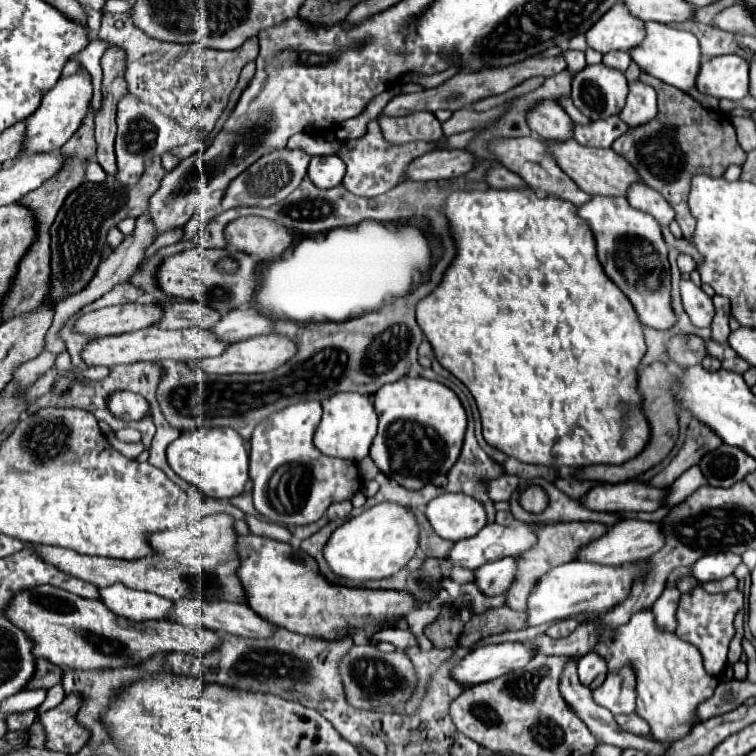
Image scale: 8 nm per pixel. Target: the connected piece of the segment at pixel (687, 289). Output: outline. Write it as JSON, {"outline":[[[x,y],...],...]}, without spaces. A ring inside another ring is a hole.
{"outline":[[[690,279],[680,281],[680,295],[682,295],[684,311],[688,313],[692,325],[710,327],[712,317],[714,317],[712,299],[700,287],[696,287]]]}

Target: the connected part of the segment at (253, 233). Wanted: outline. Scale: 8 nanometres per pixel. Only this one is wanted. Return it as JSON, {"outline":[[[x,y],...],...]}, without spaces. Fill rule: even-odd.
{"outline":[[[252,215],[228,223],[224,237],[228,247],[248,255],[258,255],[262,261],[280,257],[292,245],[292,235],[282,225]]]}

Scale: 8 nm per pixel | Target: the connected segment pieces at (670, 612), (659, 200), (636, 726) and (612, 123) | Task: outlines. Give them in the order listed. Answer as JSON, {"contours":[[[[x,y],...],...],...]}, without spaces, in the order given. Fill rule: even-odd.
{"contours":[[[[664,589],[662,595],[656,599],[656,603],[652,605],[652,611],[656,615],[656,623],[660,625],[660,629],[664,631],[674,631],[676,629],[676,601],[680,599],[680,591],[674,589]]],[[[632,183],[628,187],[626,199],[634,209],[650,213],[660,225],[670,225],[670,221],[674,219],[674,209],[668,205],[668,201],[648,185]]],[[[632,713],[632,715],[616,715],[614,719],[616,719],[618,727],[624,729],[624,731],[628,731],[628,733],[634,733],[634,735],[646,735],[646,733],[650,733],[648,723],[642,717],[638,717],[636,713]]],[[[612,115],[610,119],[598,119],[590,121],[588,125],[574,123],[574,141],[586,147],[600,147],[606,149],[610,147],[622,133],[628,131],[628,125],[618,117]]]]}

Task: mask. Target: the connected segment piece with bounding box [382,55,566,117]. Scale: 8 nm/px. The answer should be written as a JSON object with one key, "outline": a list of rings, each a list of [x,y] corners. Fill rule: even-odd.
{"outline":[[[562,55],[558,57],[532,57],[532,59],[526,59],[526,61],[520,61],[512,67],[502,67],[502,69],[484,69],[484,71],[478,71],[478,73],[468,73],[468,71],[462,71],[462,73],[456,73],[454,77],[450,77],[448,81],[444,81],[442,85],[438,87],[432,87],[432,89],[424,89],[424,91],[418,91],[418,93],[408,93],[408,95],[396,95],[388,101],[388,105],[382,109],[382,115],[388,115],[388,117],[398,117],[398,115],[408,115],[408,113],[414,113],[414,111],[420,111],[420,109],[428,109],[428,111],[438,111],[438,109],[450,109],[450,111],[458,111],[458,109],[464,109],[464,107],[470,107],[472,103],[480,101],[480,99],[486,99],[490,95],[498,95],[498,93],[504,93],[508,89],[512,89],[514,85],[534,77],[534,75],[542,75],[542,77],[548,77],[548,75],[556,75],[560,71],[566,69],[566,61]]]}

